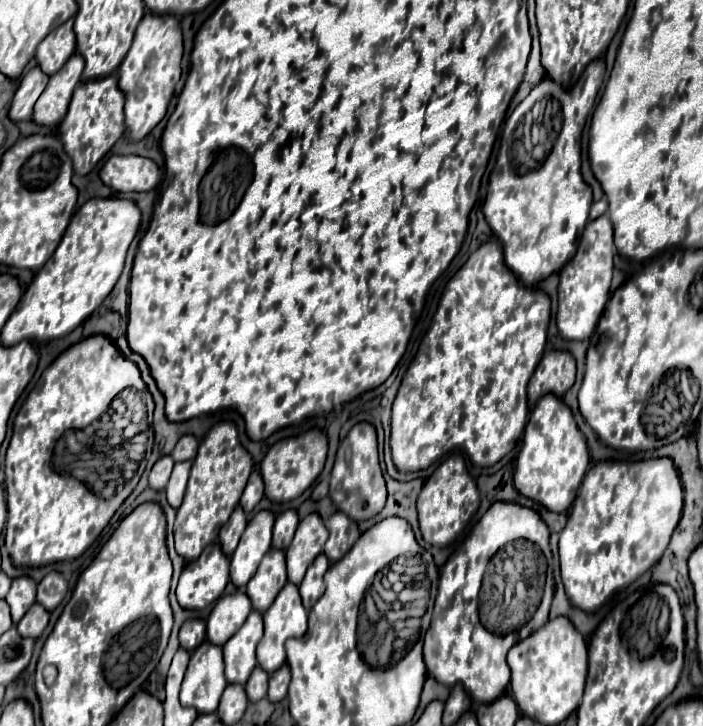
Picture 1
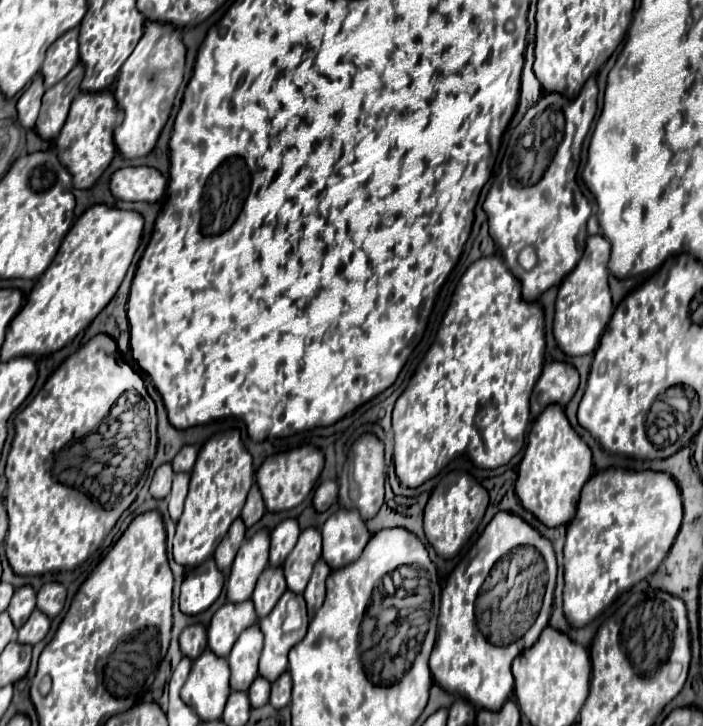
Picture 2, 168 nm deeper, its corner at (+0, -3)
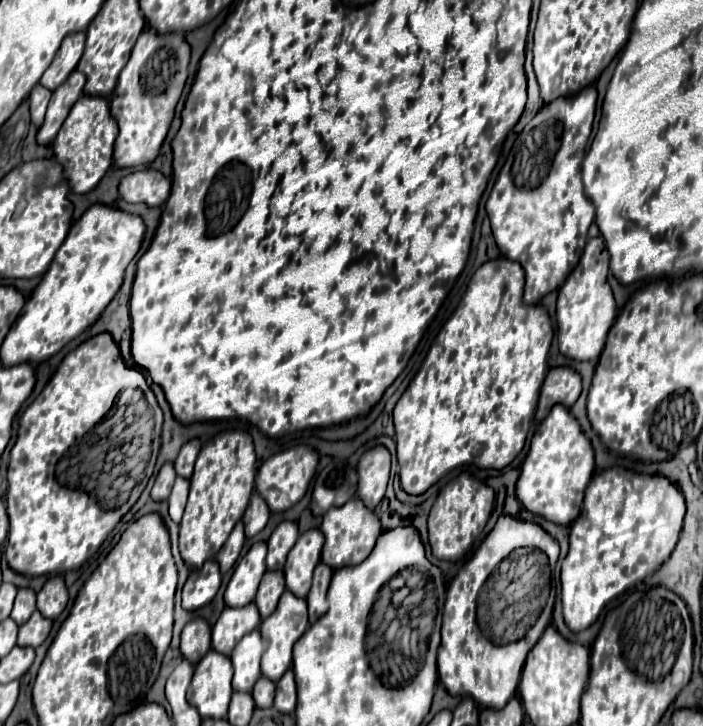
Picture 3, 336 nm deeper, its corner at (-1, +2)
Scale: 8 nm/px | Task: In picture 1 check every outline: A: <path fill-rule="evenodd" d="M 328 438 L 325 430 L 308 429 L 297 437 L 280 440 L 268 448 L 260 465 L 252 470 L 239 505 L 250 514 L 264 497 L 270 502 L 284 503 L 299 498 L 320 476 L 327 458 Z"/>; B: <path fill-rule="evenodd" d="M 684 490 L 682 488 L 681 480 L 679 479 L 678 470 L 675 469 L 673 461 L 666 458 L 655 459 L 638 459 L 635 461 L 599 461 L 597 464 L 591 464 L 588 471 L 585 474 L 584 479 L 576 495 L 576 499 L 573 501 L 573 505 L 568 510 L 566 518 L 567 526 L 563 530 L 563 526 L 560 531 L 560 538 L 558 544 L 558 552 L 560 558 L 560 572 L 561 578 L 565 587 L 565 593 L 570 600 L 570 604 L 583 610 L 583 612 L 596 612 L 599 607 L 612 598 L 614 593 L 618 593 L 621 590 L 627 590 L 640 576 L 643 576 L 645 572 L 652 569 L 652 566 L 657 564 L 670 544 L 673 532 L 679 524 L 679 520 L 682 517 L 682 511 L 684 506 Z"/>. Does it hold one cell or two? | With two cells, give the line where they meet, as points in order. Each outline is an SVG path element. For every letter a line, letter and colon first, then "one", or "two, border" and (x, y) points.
A: two, border (256, 467), (263, 483), (264, 496)
B: one

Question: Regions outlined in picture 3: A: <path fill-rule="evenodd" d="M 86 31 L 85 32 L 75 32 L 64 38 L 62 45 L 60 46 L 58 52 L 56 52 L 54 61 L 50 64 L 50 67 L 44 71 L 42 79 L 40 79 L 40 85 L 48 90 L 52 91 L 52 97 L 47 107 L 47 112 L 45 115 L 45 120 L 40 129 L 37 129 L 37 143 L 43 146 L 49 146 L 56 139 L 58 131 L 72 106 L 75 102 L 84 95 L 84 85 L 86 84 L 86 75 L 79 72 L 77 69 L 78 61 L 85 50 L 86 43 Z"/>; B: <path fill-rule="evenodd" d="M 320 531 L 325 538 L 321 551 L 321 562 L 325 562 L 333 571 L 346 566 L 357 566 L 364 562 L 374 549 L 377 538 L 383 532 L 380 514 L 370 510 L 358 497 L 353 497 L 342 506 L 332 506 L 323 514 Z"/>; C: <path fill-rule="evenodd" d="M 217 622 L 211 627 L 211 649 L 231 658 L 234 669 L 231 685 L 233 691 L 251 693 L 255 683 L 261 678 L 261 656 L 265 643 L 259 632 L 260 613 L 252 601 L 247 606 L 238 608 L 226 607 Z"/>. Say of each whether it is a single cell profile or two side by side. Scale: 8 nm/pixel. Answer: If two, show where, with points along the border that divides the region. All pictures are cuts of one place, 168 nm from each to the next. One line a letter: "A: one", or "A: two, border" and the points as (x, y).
A: two, border (76, 69), (64, 81), (52, 91)
B: one
C: two, border (258, 629), (252, 629), (246, 633), (233, 647), (230, 656)

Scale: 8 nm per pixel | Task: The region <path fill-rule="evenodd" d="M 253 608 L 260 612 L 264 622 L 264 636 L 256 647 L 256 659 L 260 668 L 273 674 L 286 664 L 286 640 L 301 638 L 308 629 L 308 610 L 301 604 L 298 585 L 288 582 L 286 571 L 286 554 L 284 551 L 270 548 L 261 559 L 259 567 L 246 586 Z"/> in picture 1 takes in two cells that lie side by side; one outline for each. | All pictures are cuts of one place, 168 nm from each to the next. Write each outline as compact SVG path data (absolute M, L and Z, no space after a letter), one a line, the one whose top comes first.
M272 547L261 559L245 590L256 612L264 614L287 582L286 554Z
M287 582L284 588L279 591L271 607L262 614L264 622L264 636L256 647L256 659L260 668L268 674L273 674L283 664L286 664L286 640L301 638L308 629L308 610L301 604L301 595L298 585Z

